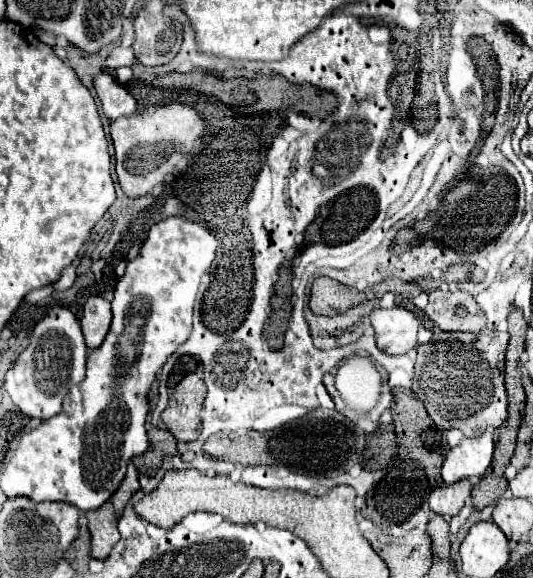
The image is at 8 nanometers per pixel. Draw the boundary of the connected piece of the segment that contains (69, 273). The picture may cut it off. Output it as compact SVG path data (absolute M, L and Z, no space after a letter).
M67 266L63 272L61 272L61 278L53 284L55 290L67 290L73 282L75 282L77 274L75 274L75 266Z

